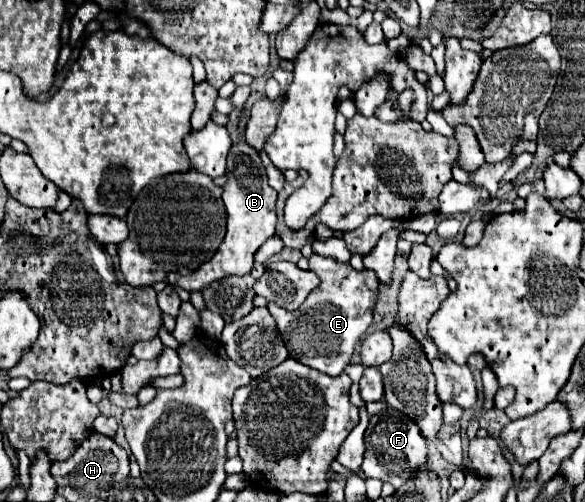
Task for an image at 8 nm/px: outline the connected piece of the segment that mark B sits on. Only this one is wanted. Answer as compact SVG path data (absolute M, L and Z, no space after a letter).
M241 137L239 145L231 147L231 153L227 157L227 185L223 187L223 203L227 209L227 235L217 249L215 257L207 263L203 263L195 273L189 273L187 277L179 277L177 273L167 275L167 285L181 287L185 291L203 291L213 281L219 281L229 275L247 275L253 269L253 257L255 251L275 235L275 201L277 191L267 183L267 173L261 163L261 157L255 149L251 149L245 139Z

